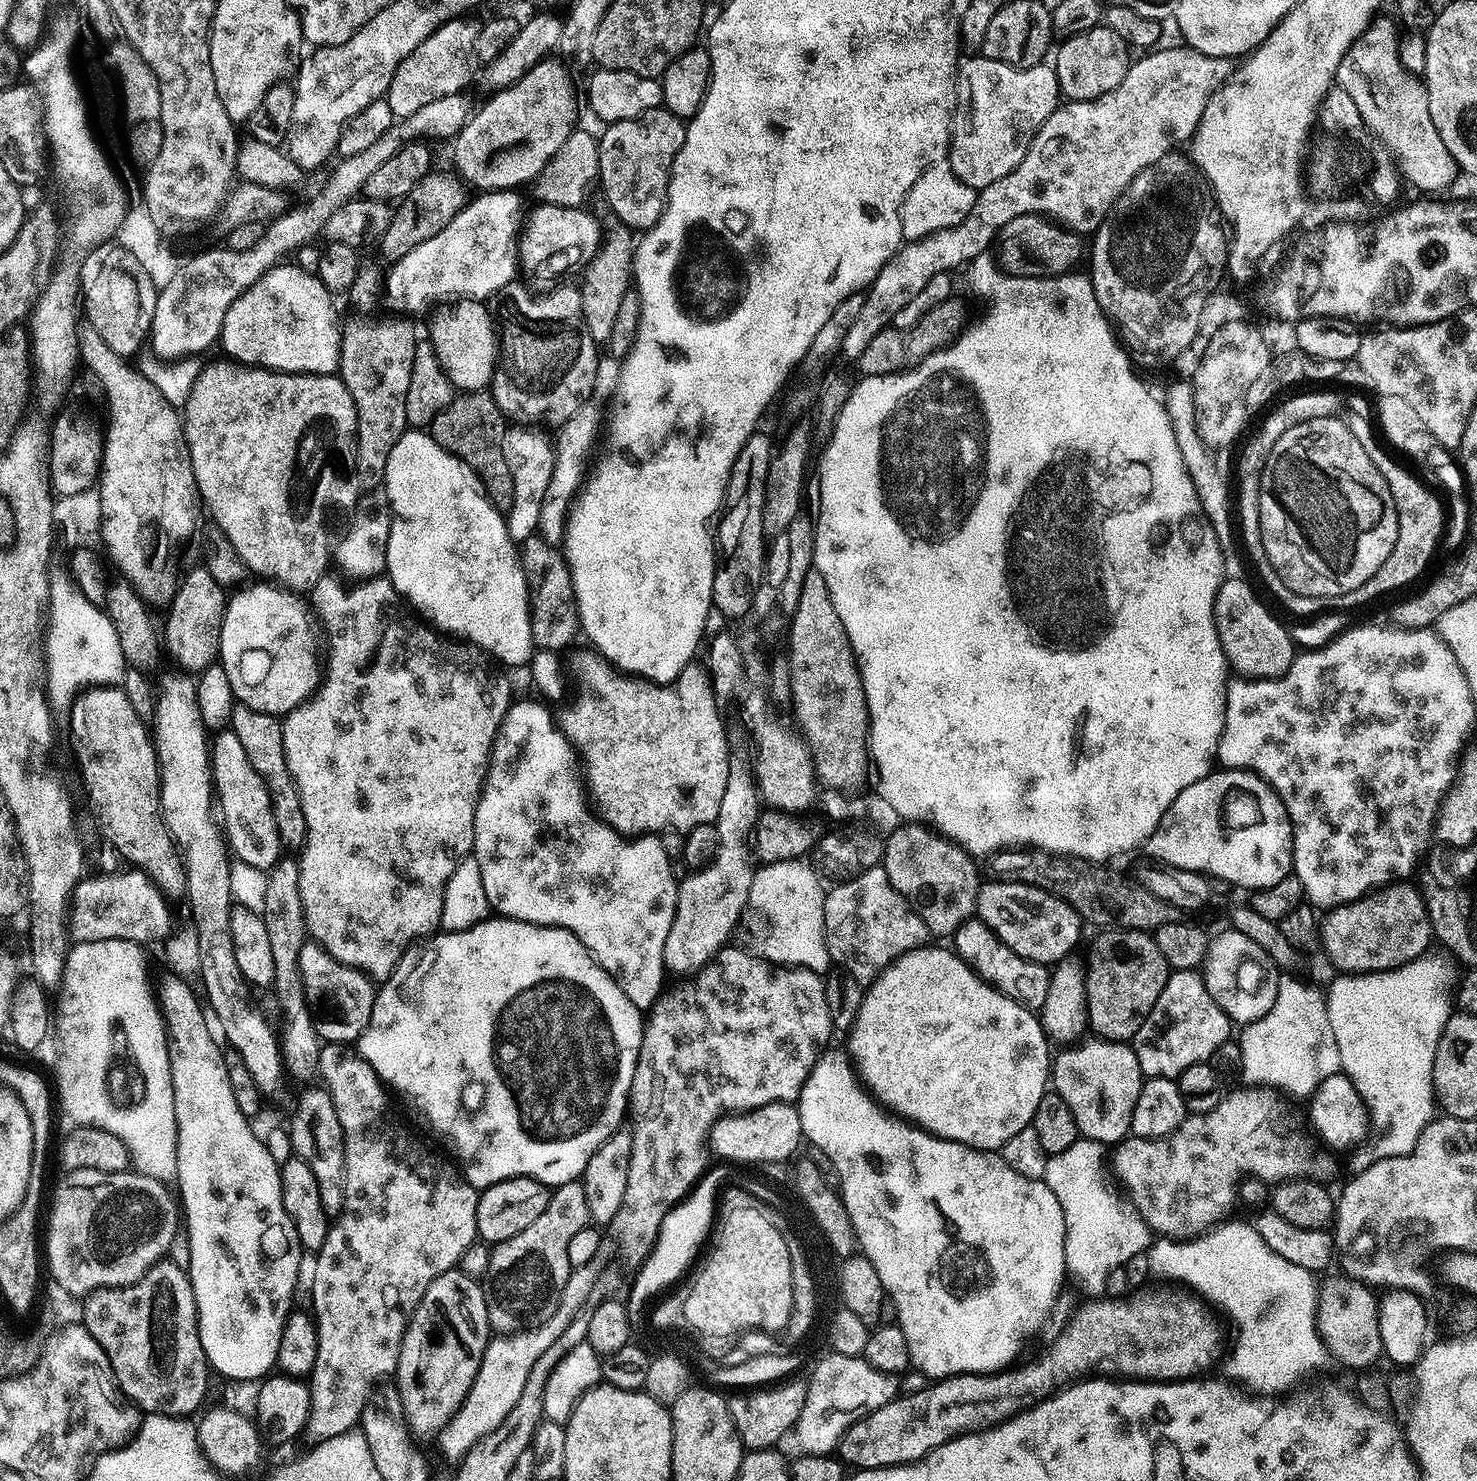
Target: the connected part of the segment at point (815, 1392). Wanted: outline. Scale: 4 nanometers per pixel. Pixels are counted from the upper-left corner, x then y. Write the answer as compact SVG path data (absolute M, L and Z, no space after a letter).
M833 1351L824 1355L826 1356L817 1362L812 1377L807 1377L806 1406L802 1406L802 1414L794 1429L794 1437L796 1436L797 1442L800 1443L799 1451L809 1456L829 1455L839 1445L842 1434L848 1427L874 1410L886 1406L886 1402L895 1400L902 1388L901 1381L895 1375L880 1372L870 1366L863 1356L847 1356Z

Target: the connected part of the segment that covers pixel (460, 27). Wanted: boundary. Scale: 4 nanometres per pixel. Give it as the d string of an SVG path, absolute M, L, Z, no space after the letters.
M457 18L446 22L418 50L406 54L394 70L394 78L388 87L386 97L393 117L403 118L412 114L418 114L430 102L438 102L440 98L446 98L450 94L458 94L465 91L472 80L472 64L474 65L474 38L477 25L471 24L468 18Z

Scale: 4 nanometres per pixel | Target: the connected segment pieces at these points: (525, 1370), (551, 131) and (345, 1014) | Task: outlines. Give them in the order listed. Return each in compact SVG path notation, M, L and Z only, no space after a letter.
M603 1259L592 1260L586 1266L574 1268L566 1286L549 1311L548 1315L538 1324L530 1328L521 1328L519 1332L496 1334L491 1337L486 1346L486 1354L482 1358L482 1366L478 1366L478 1374L474 1378L460 1408L444 1423L438 1433L440 1452L448 1460L459 1462L480 1440L486 1438L514 1410L514 1402L522 1395L526 1387L526 1378L530 1378L530 1370L534 1370L534 1362L542 1358L543 1352L555 1342L570 1326L570 1318L577 1313L578 1308L588 1298L592 1288L605 1271Z
M545 58L539 60L523 78L516 84L511 84L506 88L499 89L494 92L494 96L484 105L477 107L473 111L472 116L466 122L466 126L458 135L454 138L456 144L452 148L452 160L456 163L455 171L458 173L459 179L463 181L465 185L473 184L476 190L480 192L499 192L501 190L516 190L521 186L519 184L531 185L539 176L540 172L546 167L548 161L552 159L552 155L557 152L562 146L562 142L566 142L566 138L570 138L572 132L577 131L578 124L576 124L576 84L574 81L573 73L569 69L567 63L561 62L559 64L556 58Z
M315 942L304 944L300 969L308 1007L312 1010L312 1021L321 1041L329 1044L351 1045L364 1033L370 1022L377 993L373 981L357 968L338 962L338 958L331 956L322 945Z

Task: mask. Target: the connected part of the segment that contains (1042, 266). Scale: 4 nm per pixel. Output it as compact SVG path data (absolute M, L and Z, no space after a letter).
M1026 214L1022 218L1014 218L1014 222L1006 222L1000 231L998 248L1004 251L1002 267L1013 276L1063 276L1075 269L1080 260L1081 237L1071 228L1047 217Z

